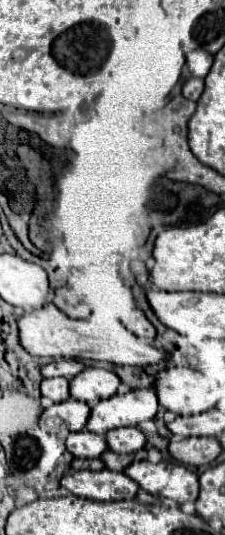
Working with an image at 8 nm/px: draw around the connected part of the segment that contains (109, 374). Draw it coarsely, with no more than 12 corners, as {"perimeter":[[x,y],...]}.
{"perimeter":[[86,368],[70,380],[70,394],[94,408],[114,396],[112,370]]}

